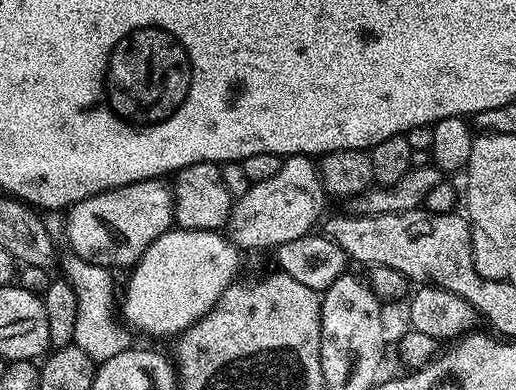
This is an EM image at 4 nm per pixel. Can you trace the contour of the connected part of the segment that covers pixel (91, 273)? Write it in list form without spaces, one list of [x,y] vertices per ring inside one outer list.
[[[72,250],[66,251],[62,258],[60,255],[59,268],[60,264],[65,279],[76,292],[76,302],[78,303],[75,334],[73,335],[74,344],[83,350],[95,364],[113,358],[125,348],[130,347],[131,340],[127,338],[128,331],[124,327],[119,328],[113,322],[113,312],[115,316],[114,273],[108,268],[95,266],[94,263],[79,258]]]

